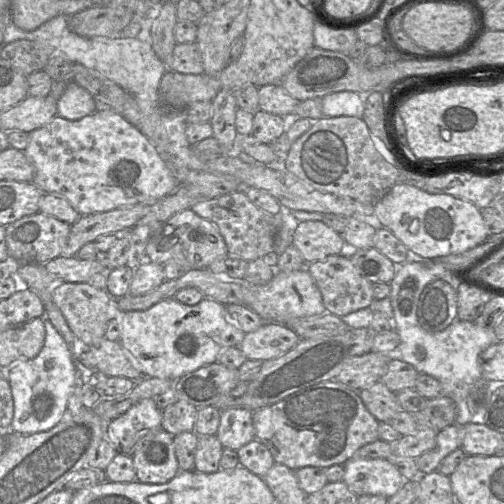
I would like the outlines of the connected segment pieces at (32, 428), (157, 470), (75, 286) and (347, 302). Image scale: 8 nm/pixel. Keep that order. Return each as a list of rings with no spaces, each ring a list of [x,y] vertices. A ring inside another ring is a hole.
[[[43,318],[43,324],[45,342],[40,353],[33,359],[16,360],[4,371],[14,401],[10,429],[24,435],[48,431],[60,423],[75,382],[76,362],[69,347],[49,319]]]
[[[160,429],[148,435],[140,444],[131,456],[137,481],[147,484],[164,484],[179,473],[173,437]]]
[[[57,282],[51,289],[51,297],[81,345],[92,346],[105,338],[107,304],[110,300],[106,290],[97,289],[88,282]]]
[[[331,255],[309,263],[307,270],[320,290],[326,312],[343,317],[360,309],[369,308],[374,301],[371,283],[361,276],[347,255]]]

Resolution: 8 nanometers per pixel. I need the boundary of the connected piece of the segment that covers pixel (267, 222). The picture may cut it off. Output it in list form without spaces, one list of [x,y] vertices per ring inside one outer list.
[[[237,191],[201,201],[194,204],[190,209],[218,228],[226,243],[228,256],[251,261],[274,251],[276,234],[280,228],[280,216],[272,216],[256,207],[249,201],[245,192]]]

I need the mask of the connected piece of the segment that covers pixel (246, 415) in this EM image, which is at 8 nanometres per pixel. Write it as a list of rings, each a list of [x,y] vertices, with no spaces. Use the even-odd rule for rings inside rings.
[[[232,407],[221,411],[216,437],[224,448],[239,450],[255,439],[253,411],[245,407]]]

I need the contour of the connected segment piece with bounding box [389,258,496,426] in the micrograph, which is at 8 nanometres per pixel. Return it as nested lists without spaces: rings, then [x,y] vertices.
[[[410,258],[397,268],[395,277],[390,283],[389,299],[393,309],[392,324],[400,337],[397,353],[392,359],[400,359],[412,365],[420,374],[427,374],[436,378],[442,385],[443,395],[451,398],[457,407],[457,416],[454,424],[464,426],[474,418],[474,413],[469,407],[469,395],[473,392],[473,386],[482,379],[480,368],[480,355],[489,346],[495,343],[494,329],[487,330],[476,322],[462,321],[457,319],[446,329],[440,332],[427,332],[422,329],[417,319],[417,306],[423,289],[437,279],[452,279],[452,272],[444,269],[433,261]]]

